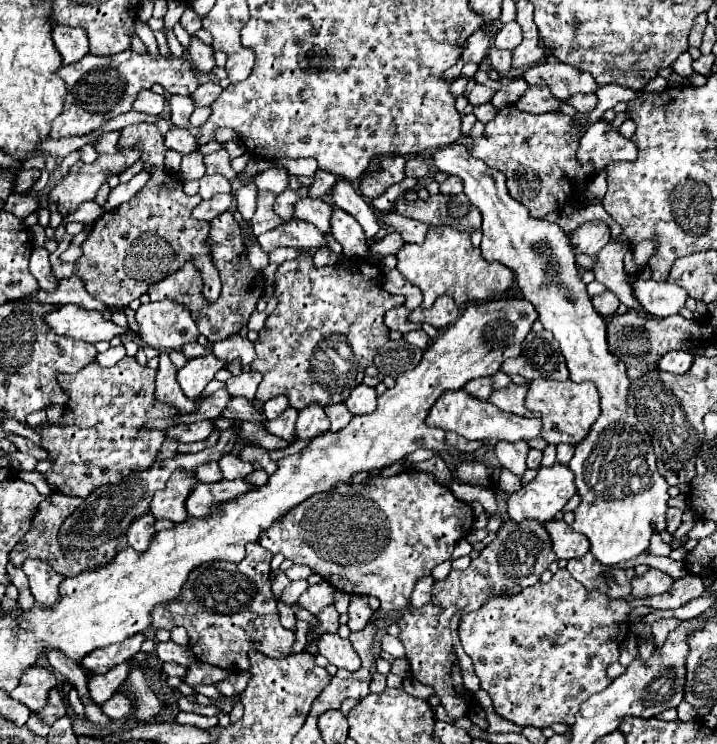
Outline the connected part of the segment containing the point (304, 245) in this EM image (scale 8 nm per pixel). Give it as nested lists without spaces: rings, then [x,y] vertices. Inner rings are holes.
[[[286,221],[284,225],[254,237],[260,247],[270,253],[278,247],[294,247],[294,249],[322,249],[326,247],[326,237],[308,223],[302,221]]]

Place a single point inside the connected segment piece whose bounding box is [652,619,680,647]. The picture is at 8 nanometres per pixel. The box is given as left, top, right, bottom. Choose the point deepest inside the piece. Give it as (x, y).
(661, 628)

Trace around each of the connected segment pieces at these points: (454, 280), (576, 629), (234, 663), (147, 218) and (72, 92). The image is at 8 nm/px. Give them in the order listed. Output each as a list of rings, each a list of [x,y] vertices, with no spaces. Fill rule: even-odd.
[[[432,227],[426,233],[424,243],[420,245],[404,243],[398,249],[396,257],[398,257],[396,269],[422,291],[424,309],[428,309],[440,295],[450,295],[456,301],[456,305],[502,297],[514,279],[514,273],[506,265],[482,259],[480,249],[472,245],[470,235],[454,227]]]
[[[560,569],[550,583],[536,583],[512,597],[492,597],[480,611],[466,613],[460,619],[460,643],[474,663],[494,711],[518,727],[552,727],[554,723],[574,725],[578,707],[594,693],[602,691],[612,679],[606,675],[610,663],[620,657],[620,643],[628,637],[628,613],[632,605],[626,599],[610,599],[598,591],[586,591],[568,569]]]
[[[258,543],[246,545],[246,557],[240,563],[202,563],[202,567],[196,567],[190,571],[190,579],[186,581],[186,587],[182,587],[180,597],[174,599],[174,603],[164,603],[162,607],[156,607],[152,611],[152,629],[166,629],[182,625],[188,631],[190,637],[190,649],[194,651],[196,659],[202,663],[210,663],[220,669],[248,669],[248,651],[258,649],[258,643],[264,643],[264,653],[276,659],[288,657],[290,649],[294,645],[296,635],[280,625],[280,615],[276,607],[276,597],[270,589],[270,561],[272,553],[266,551]]]
[[[140,123],[122,129],[118,145],[142,147],[144,167],[152,173],[150,181],[128,201],[114,211],[106,211],[92,227],[88,239],[82,243],[82,257],[74,263],[74,275],[82,279],[84,289],[108,307],[126,307],[148,291],[152,283],[172,275],[186,261],[196,261],[204,277],[204,295],[216,301],[220,295],[220,277],[210,261],[206,235],[210,225],[192,219],[192,209],[202,201],[200,195],[188,197],[182,191],[180,179],[164,171],[164,137],[156,125]]]
[[[132,49],[112,55],[108,63],[106,57],[88,53],[78,63],[60,67],[58,75],[64,79],[68,95],[64,101],[64,111],[52,123],[52,139],[74,135],[82,137],[100,129],[108,119],[132,111],[132,103],[138,97],[138,93],[142,89],[150,89],[154,83],[160,83],[170,95],[190,95],[200,85],[200,79],[196,77],[196,71],[186,59],[186,55],[180,59],[176,59],[174,55],[154,59],[146,53],[134,53]]]

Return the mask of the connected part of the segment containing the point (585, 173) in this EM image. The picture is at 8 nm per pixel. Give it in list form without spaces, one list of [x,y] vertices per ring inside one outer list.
[[[516,107],[502,109],[492,121],[484,125],[484,135],[480,139],[472,141],[470,153],[484,161],[488,167],[498,169],[506,175],[506,189],[518,203],[522,203],[530,215],[542,219],[550,211],[562,211],[564,205],[576,201],[576,193],[582,193],[586,187],[590,175],[590,165],[580,165],[576,161],[576,149],[582,133],[578,133],[572,127],[572,117],[562,113],[544,113],[544,115],[530,115],[524,111],[518,111]]]

